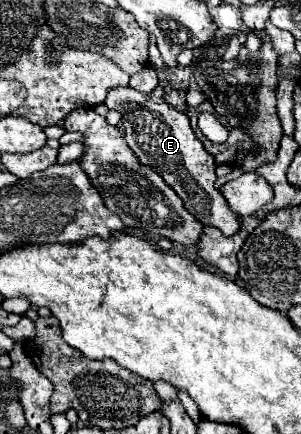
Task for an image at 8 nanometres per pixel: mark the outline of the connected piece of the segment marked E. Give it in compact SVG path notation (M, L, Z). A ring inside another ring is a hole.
M124 86L108 92L104 104L122 114L124 138L128 146L134 150L134 154L142 164L154 168L164 178L164 182L182 198L184 208L192 212L192 216L196 216L204 226L212 224L220 228L226 236L236 234L236 230L240 230L240 222L236 214L228 208L228 202L224 200L220 190L214 186L216 180L214 156L206 152L202 142L194 136L188 116L168 106L162 100L162 94L164 90L156 88L152 96L146 98L144 94L132 90L130 86Z

